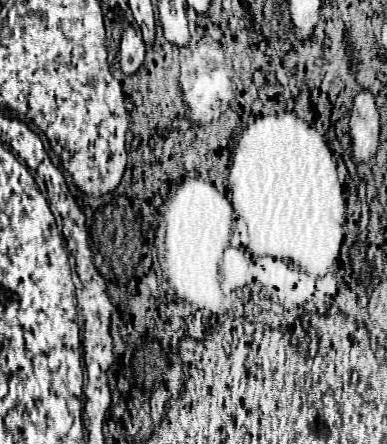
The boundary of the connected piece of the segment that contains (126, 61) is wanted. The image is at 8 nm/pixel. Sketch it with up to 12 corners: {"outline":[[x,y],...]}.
{"outline":[[127,27],[119,49],[121,71],[133,75],[145,57],[141,33]]}

